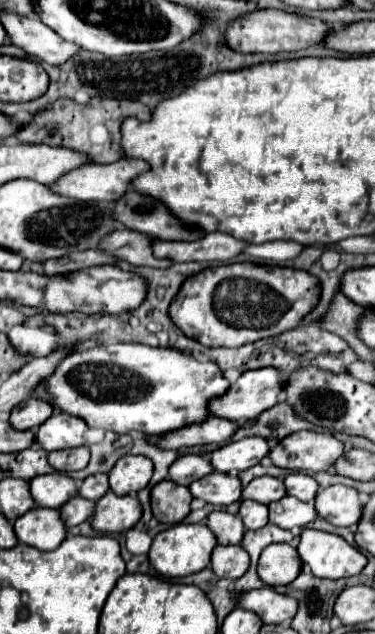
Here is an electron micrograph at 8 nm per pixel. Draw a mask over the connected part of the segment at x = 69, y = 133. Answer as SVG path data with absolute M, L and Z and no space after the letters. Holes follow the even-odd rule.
M92 97L88 103L76 103L72 99L58 99L50 109L42 109L34 113L22 127L16 131L16 139L20 143L42 143L48 147L66 147L78 153L84 153L92 159L92 163L114 163L122 157L120 149L120 123L126 117L138 117L138 119L150 119L150 109L144 103L132 101L132 99L106 99L106 97ZM100 125L106 127L106 141L94 143L90 139L90 131Z

